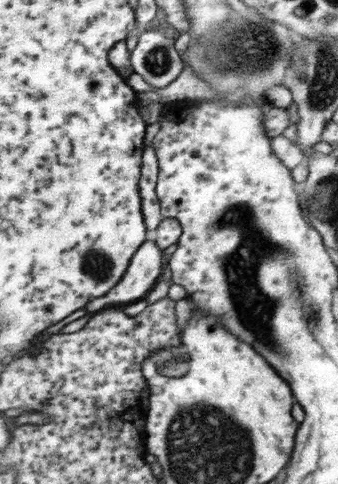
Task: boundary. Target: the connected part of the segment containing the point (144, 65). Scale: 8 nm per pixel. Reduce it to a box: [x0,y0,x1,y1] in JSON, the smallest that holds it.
[132,30,184,88]

